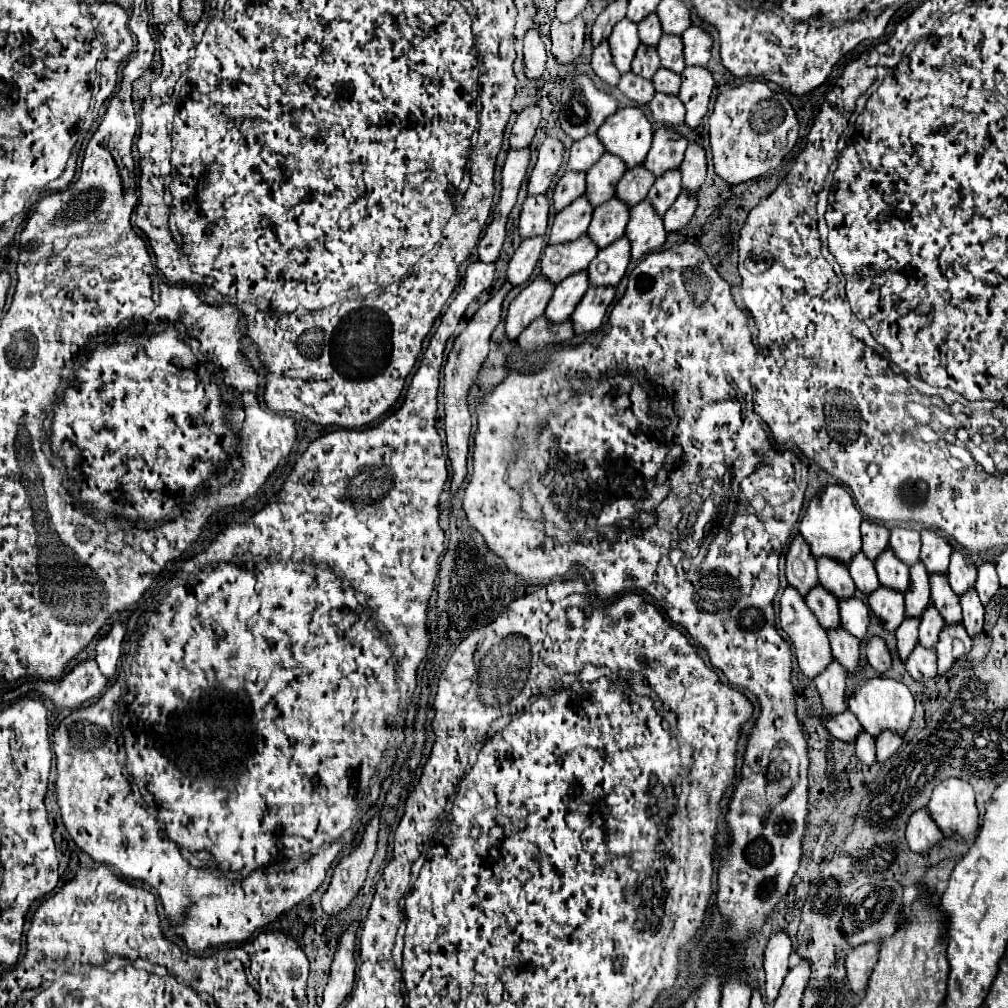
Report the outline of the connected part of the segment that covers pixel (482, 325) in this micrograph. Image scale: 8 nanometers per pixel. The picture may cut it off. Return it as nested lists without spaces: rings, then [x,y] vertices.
[[[504,283],[490,299],[484,303],[474,317],[468,321],[468,327],[454,339],[454,347],[448,353],[448,359],[444,363],[444,397],[446,397],[446,439],[448,439],[448,457],[452,461],[452,493],[458,491],[466,477],[466,457],[468,457],[468,439],[470,439],[470,427],[472,427],[472,417],[468,409],[468,391],[488,355],[488,343],[490,335],[496,329],[496,325],[502,319],[502,301],[510,293],[512,285]]]

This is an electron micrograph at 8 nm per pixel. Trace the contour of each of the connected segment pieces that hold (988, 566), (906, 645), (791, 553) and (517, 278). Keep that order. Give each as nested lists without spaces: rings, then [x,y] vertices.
[[[982,563],[978,567],[978,579],[976,579],[976,591],[980,595],[980,601],[986,605],[994,595],[996,591],[1000,589],[1000,583],[998,583],[998,575],[996,575],[996,565],[994,563]]]
[[[906,617],[902,621],[902,625],[894,631],[896,639],[898,639],[898,653],[900,653],[900,659],[906,661],[908,653],[912,653],[914,645],[918,643],[918,625],[920,625],[920,617]]]
[[[800,533],[794,537],[786,553],[786,577],[790,585],[796,585],[796,589],[800,589],[800,593],[808,593],[808,589],[818,583],[816,559]]]
[[[526,237],[520,243],[520,247],[514,251],[508,263],[508,281],[512,285],[522,285],[528,281],[542,249],[544,249],[544,237]]]

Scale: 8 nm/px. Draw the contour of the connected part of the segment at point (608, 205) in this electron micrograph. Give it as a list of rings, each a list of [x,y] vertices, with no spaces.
[[[612,197],[598,205],[592,215],[592,223],[588,227],[588,235],[594,239],[594,243],[602,249],[624,235],[624,229],[628,225],[628,213],[630,207],[622,203],[622,199]]]

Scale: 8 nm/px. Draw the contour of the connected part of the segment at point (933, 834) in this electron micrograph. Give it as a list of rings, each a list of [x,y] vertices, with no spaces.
[[[918,809],[908,817],[906,825],[906,841],[914,853],[922,853],[928,847],[936,845],[942,839],[938,825],[928,817],[926,809]]]

